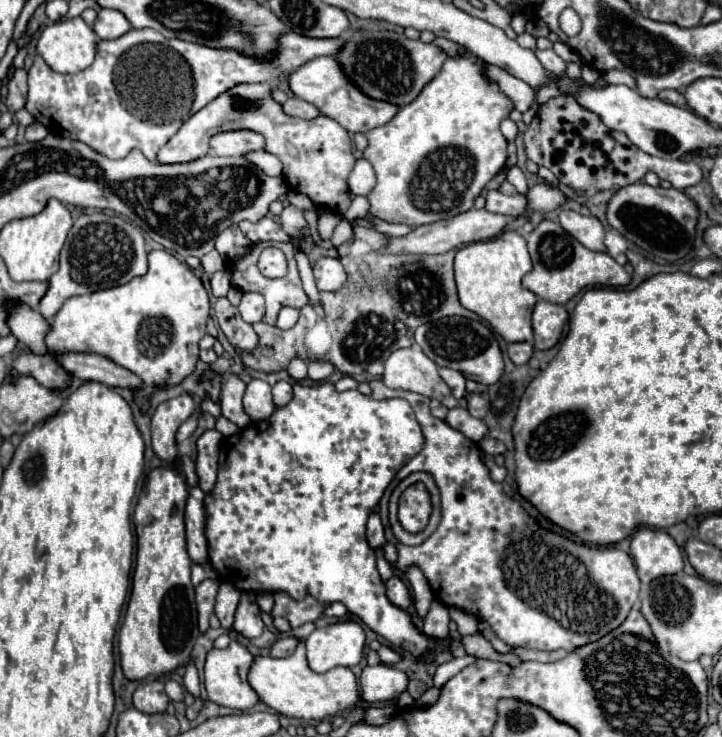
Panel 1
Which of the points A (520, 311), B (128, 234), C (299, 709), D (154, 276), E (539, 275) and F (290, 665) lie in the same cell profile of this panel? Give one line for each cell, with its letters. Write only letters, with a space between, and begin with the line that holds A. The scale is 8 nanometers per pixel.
A
B
C F
D
E

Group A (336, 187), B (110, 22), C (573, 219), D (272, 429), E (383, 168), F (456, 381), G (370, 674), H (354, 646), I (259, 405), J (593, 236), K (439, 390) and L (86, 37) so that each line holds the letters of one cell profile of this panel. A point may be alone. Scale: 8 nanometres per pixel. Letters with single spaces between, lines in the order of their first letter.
A
B
C J
D
E
F
G
H
I
K
L

